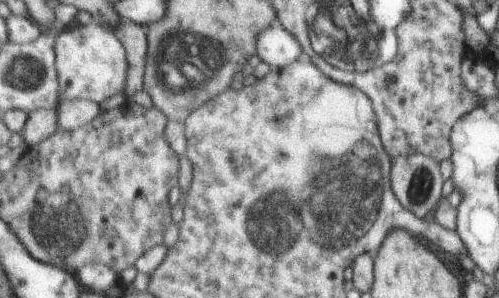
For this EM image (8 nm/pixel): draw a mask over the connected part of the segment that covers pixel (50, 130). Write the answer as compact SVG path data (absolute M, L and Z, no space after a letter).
M37 109L30 112L22 138L26 147L36 147L39 143L53 136L59 128L58 109Z

